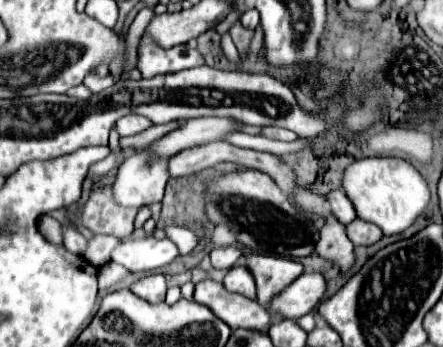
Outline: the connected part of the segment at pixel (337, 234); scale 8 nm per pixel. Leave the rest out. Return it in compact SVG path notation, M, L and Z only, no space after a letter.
M330 213L326 217L324 227L320 229L320 237L316 241L316 253L324 259L330 259L340 265L342 271L348 271L354 263L354 253L352 253L352 241L348 241L346 235L346 225L336 221L336 217Z

